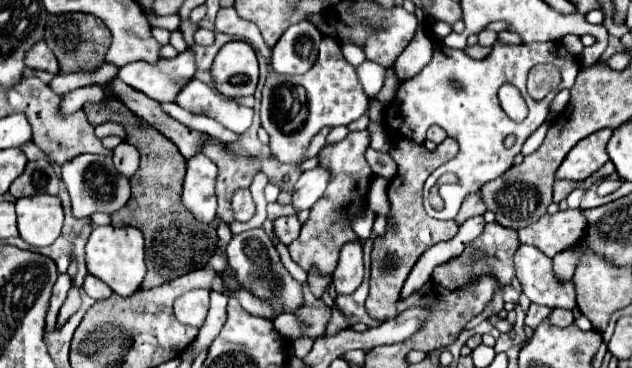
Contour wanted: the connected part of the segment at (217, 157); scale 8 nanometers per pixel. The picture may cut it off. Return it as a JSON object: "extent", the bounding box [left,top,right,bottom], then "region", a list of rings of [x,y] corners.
{"extent":[200,136,260,222],"region":[[[208,136],[200,144],[200,152],[208,156],[218,166],[218,182],[216,182],[216,194],[218,194],[218,216],[226,222],[234,222],[232,212],[232,194],[240,188],[248,188],[252,184],[252,178],[260,172],[260,158],[256,156],[236,156],[230,152],[230,148],[220,142],[218,138]]]}

